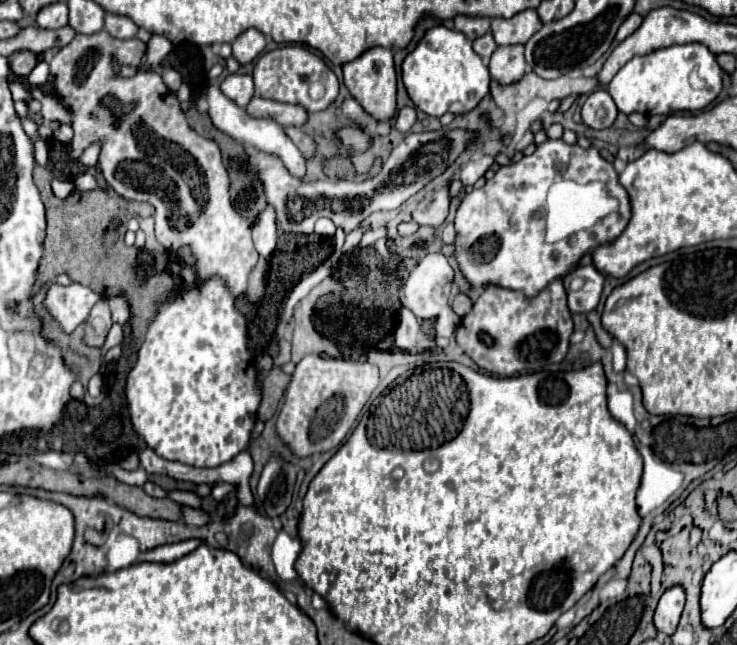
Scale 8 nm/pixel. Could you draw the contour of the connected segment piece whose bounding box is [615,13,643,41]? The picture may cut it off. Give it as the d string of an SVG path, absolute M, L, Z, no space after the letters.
M631 13L625 21L623 21L623 25L619 27L619 31L617 31L617 41L623 41L625 37L629 37L633 31L637 31L639 29L639 25L643 23L643 17L641 15L637 15L637 13Z

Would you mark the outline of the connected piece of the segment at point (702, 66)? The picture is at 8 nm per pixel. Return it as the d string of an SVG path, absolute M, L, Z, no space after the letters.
M701 43L671 45L627 61L609 83L609 95L625 115L671 115L675 111L705 109L721 91L721 67Z

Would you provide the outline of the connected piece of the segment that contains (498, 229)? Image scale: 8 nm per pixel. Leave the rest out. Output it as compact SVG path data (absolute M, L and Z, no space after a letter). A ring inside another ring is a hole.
M547 139L541 145L537 145L535 153L525 155L523 159L511 163L511 165L503 165L495 171L495 175L491 179L487 179L487 183L481 189L473 189L471 193L465 195L465 199L461 201L457 215L455 215L455 259L459 263L459 269L463 273L463 277L467 279L467 283L471 287L503 287L503 289L511 289L511 291L523 291L527 297L535 297L539 295L551 281L567 275L577 261L581 259L581 255L593 251L599 245L611 245L627 227L631 219L631 201L629 201L629 193L627 189L619 183L619 175L613 167L613 163L609 163L607 159L601 157L601 153L595 147L589 149L581 149L579 145L567 145L561 139ZM581 157L591 157L591 171L593 177L587 177L589 181L593 179L601 179L609 185L611 193L619 199L619 213L613 213L605 219L601 219L595 227L579 233L579 239L565 239L559 243L545 243L543 239L543 231L545 231L545 213L543 213L543 203L545 197L549 193L551 183L555 181L557 175L561 175L561 161L577 161L577 167L585 167Z

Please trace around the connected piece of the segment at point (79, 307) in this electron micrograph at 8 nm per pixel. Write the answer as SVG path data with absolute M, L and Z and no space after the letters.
M51 283L43 299L43 309L49 311L49 315L59 323L63 333L71 335L85 321L97 299L99 295L95 295L89 287L81 283Z

